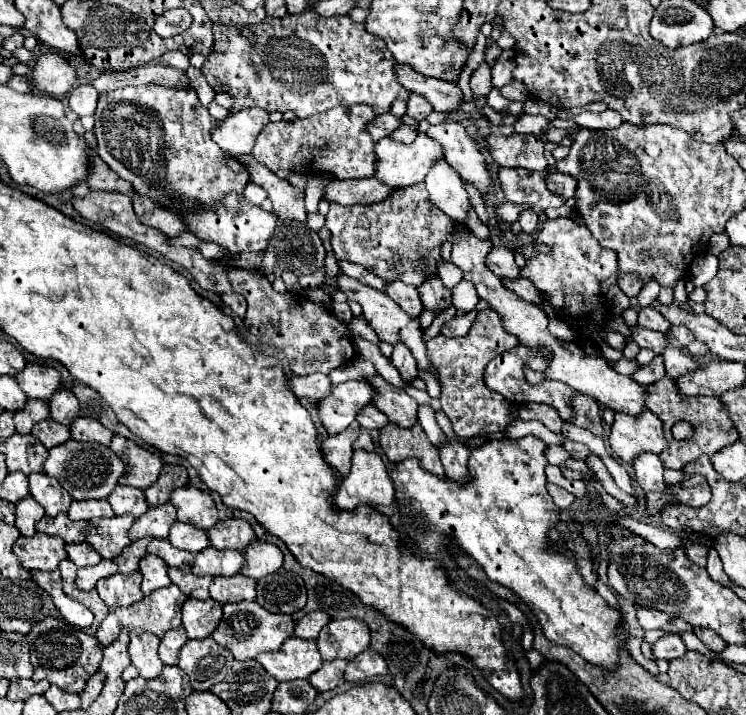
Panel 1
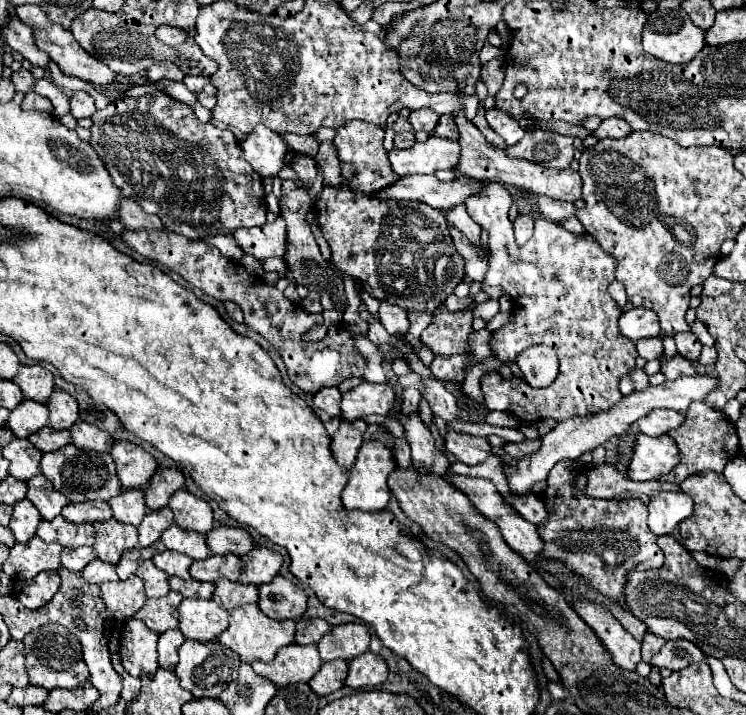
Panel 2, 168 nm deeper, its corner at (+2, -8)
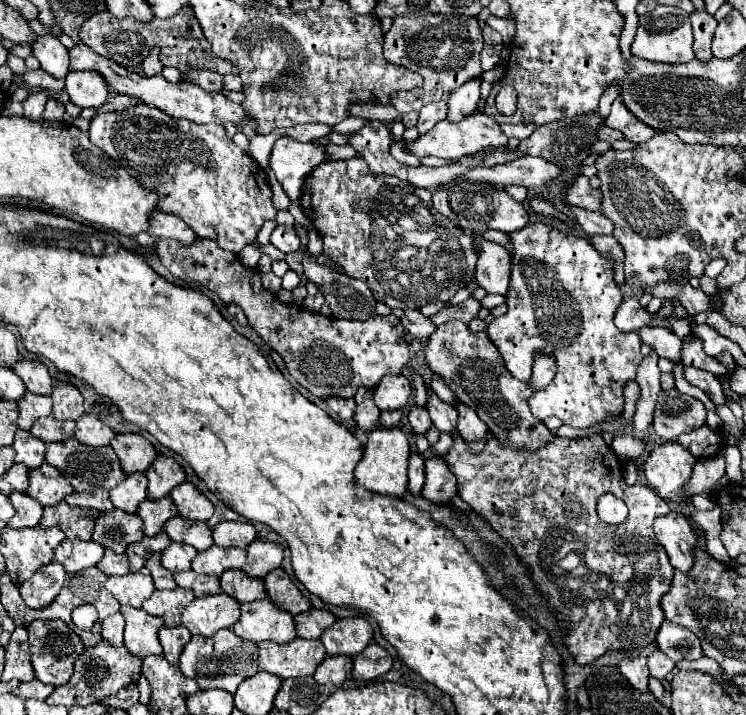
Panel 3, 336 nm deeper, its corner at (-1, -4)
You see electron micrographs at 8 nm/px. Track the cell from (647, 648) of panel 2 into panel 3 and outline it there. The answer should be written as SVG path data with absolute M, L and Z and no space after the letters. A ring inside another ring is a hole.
M654 648L654 652L648 656L648 668L652 676L662 680L662 678L668 678L668 674L674 670L674 662L668 656L664 656L660 648Z

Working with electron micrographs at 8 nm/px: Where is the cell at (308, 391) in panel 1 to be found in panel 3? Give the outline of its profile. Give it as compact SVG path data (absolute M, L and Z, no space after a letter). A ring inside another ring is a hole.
M330 396L326 398L326 404L340 416L340 420L350 420L356 408L354 398L340 398L340 396Z

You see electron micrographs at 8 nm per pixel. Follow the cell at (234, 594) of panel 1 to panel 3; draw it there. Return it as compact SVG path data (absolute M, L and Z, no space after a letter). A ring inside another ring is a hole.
M240 570L224 572L220 576L220 584L222 584L222 592L228 594L228 596L232 596L234 600L238 600L240 604L254 602L254 600L266 596L264 582L250 578L246 574L242 574Z

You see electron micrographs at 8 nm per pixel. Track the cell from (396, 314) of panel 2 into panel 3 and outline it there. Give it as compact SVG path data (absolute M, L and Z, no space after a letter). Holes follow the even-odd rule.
M404 310L400 324L404 326L404 330L410 336L414 336L418 340L426 340L436 330L436 326L430 324L430 320L420 310Z

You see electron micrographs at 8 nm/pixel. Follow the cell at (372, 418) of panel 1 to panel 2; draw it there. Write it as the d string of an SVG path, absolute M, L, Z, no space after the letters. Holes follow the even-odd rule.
M395 440L395 458L397 458L397 464L401 468L409 468L411 466L411 448L405 440L401 440L401 448L399 448L399 440Z

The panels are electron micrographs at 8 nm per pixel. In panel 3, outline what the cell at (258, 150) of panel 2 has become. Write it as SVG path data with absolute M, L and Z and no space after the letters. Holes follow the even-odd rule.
M280 136L272 146L268 166L274 170L276 180L282 184L288 198L292 202L300 202L304 178L324 160L326 154L322 146L310 142L304 144L290 136Z

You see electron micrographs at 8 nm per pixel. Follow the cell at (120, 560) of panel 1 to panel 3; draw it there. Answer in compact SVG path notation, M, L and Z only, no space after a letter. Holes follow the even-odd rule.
M158 534L154 538L144 538L140 542L134 542L126 548L126 556L128 556L128 562L130 562L130 570L132 572L138 572L144 562L154 554L154 552L162 552L172 540L166 536L166 534Z

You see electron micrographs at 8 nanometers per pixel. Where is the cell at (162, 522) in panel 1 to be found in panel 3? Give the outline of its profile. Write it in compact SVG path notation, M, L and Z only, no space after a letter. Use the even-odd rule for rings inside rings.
M170 496L162 498L162 500L144 500L138 508L138 516L144 522L144 536L156 536L162 526L166 524L166 520L170 520L172 516L176 516L176 506L172 502Z

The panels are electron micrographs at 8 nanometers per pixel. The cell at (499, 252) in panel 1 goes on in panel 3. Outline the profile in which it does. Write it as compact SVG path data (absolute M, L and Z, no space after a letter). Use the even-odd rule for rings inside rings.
M436 190L436 192L432 194L432 204L434 204L434 208L436 208L442 216L450 218L450 220L458 226L458 216L456 216L456 214L454 214L454 210L450 208L450 202L448 202L448 192L446 192L446 190Z

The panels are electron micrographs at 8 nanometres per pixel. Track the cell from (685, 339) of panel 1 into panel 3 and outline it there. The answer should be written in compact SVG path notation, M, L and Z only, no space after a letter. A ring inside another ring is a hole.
M692 334L682 338L682 364L694 364L696 368L708 370L716 376L722 376L728 372L714 356L708 356L704 352L702 340L698 336L692 336Z

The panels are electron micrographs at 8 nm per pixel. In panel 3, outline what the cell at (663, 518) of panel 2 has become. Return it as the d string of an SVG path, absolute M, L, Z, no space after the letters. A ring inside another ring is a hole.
M672 510L654 520L654 534L668 552L672 566L682 572L688 572L694 564L692 548L698 540L690 520L680 510Z

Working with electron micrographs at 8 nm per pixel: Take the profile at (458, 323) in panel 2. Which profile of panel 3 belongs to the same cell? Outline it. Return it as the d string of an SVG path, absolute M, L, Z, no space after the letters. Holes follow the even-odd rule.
M450 320L438 326L428 338L426 362L432 372L440 374L446 380L460 402L478 412L480 420L504 444L510 444L512 448L534 450L546 444L546 440L554 438L544 422L534 418L528 408L528 398L532 396L528 384L516 380L506 370L502 356L498 356L498 350L490 342L478 342L478 336L470 332L468 324Z

